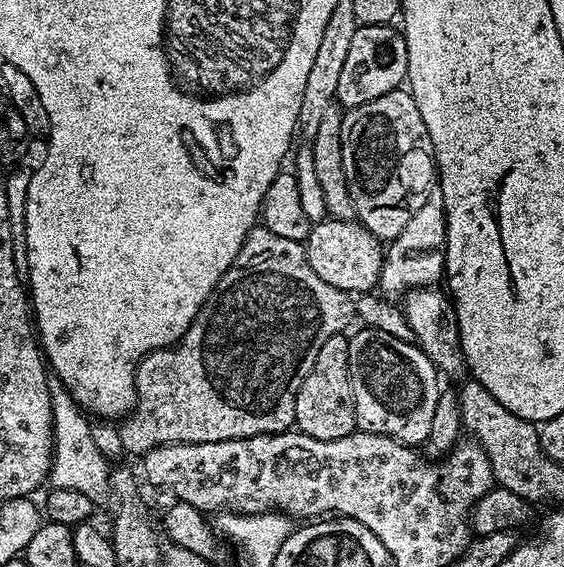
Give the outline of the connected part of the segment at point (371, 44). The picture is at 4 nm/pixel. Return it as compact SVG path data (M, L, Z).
M391 24L360 26L353 34L353 43L349 45L349 54L345 58L345 67L337 81L335 99L344 109L365 106L381 94L396 91L407 79L407 43L402 31Z

